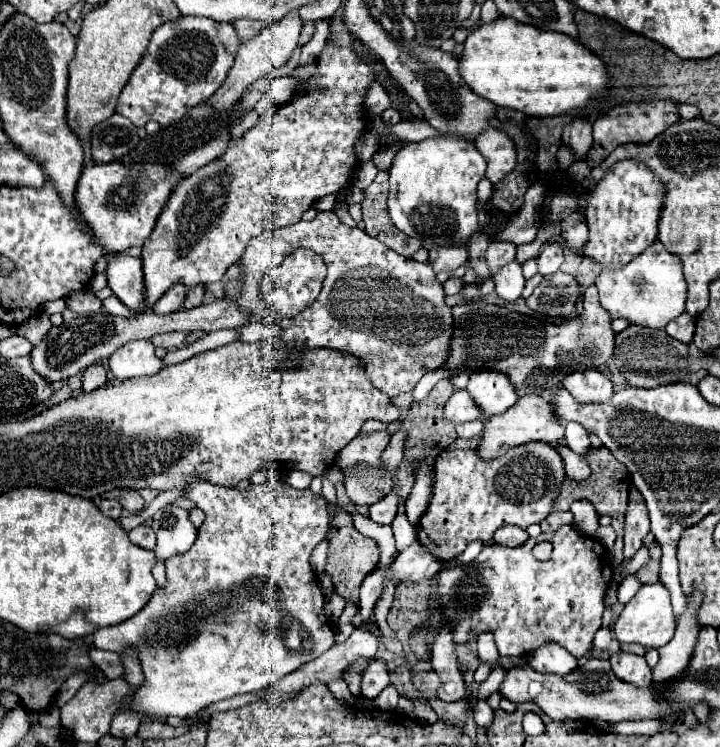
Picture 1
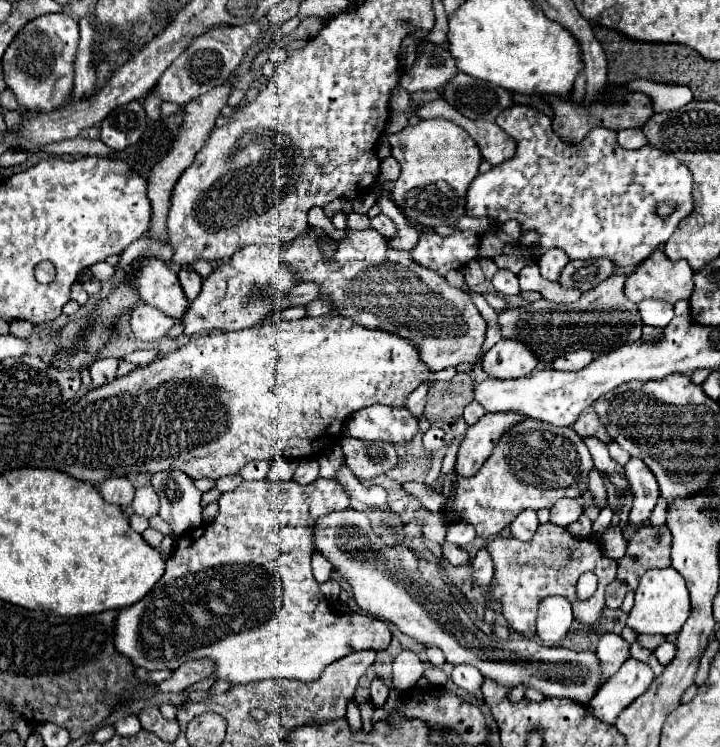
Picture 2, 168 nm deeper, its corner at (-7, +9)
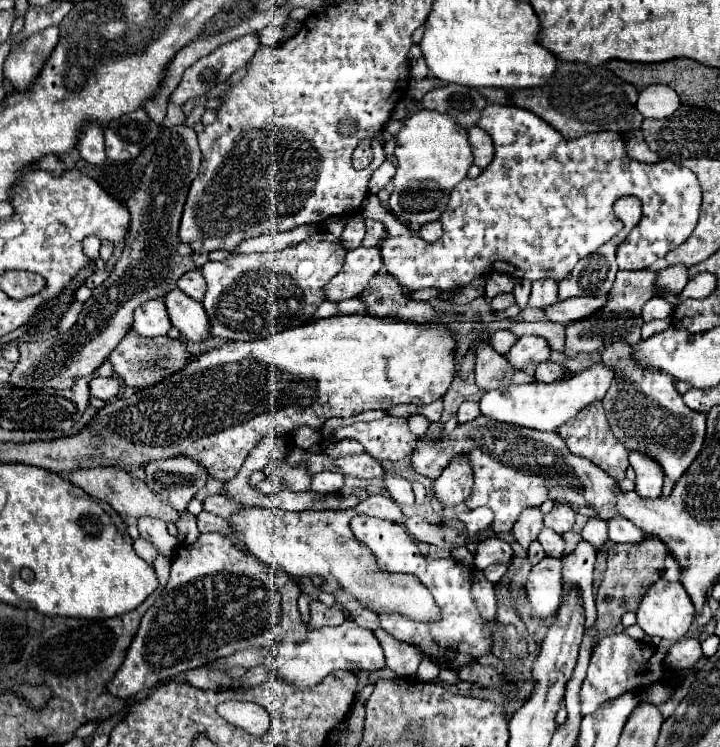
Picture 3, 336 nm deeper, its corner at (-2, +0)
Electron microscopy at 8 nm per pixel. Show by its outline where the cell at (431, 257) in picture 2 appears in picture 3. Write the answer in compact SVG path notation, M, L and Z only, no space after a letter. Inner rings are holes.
M488 105L478 121L478 127L482 127L492 137L496 155L478 179L466 179L452 191L448 207L440 217L444 225L444 235L436 243L426 243L418 235L386 235L382 239L384 269L412 291L424 287L446 291L456 283L468 285L476 275L488 273L492 269L528 281L544 277L560 281L582 257L594 253L622 229L622 221L612 213L612 203L622 193L632 193L642 201L642 219L638 225L632 227L622 245L618 245L616 262L619 270L642 270L650 267L668 251L684 243L698 223L702 193L696 175L690 169L678 167L670 161L648 165L626 157L622 149L622 135L618 133L598 131L566 141L546 121L540 121L540 117L536 117L534 113L528 113L526 109L514 105ZM628 241L636 245L632 253L624 249Z

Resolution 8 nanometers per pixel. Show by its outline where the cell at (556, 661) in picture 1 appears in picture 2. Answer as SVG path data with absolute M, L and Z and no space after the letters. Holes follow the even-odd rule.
M547 596L539 602L537 636L543 644L553 646L557 640L563 640L567 636L571 622L573 622L573 612L567 598Z

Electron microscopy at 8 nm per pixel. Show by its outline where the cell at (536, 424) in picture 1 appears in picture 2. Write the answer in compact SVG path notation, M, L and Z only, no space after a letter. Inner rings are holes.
M501 412L501 414L485 414L473 428L467 430L455 462L457 476L475 476L479 472L481 464L489 458L489 452L495 448L497 440L501 438L501 432L507 432L513 428L513 424L521 422L523 416L517 416L513 412Z

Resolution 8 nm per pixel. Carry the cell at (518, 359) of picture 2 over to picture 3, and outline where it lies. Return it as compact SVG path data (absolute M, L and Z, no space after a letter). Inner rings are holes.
M518 337L512 349L504 355L512 367L526 369L528 365L538 365L550 357L550 345L544 337Z

